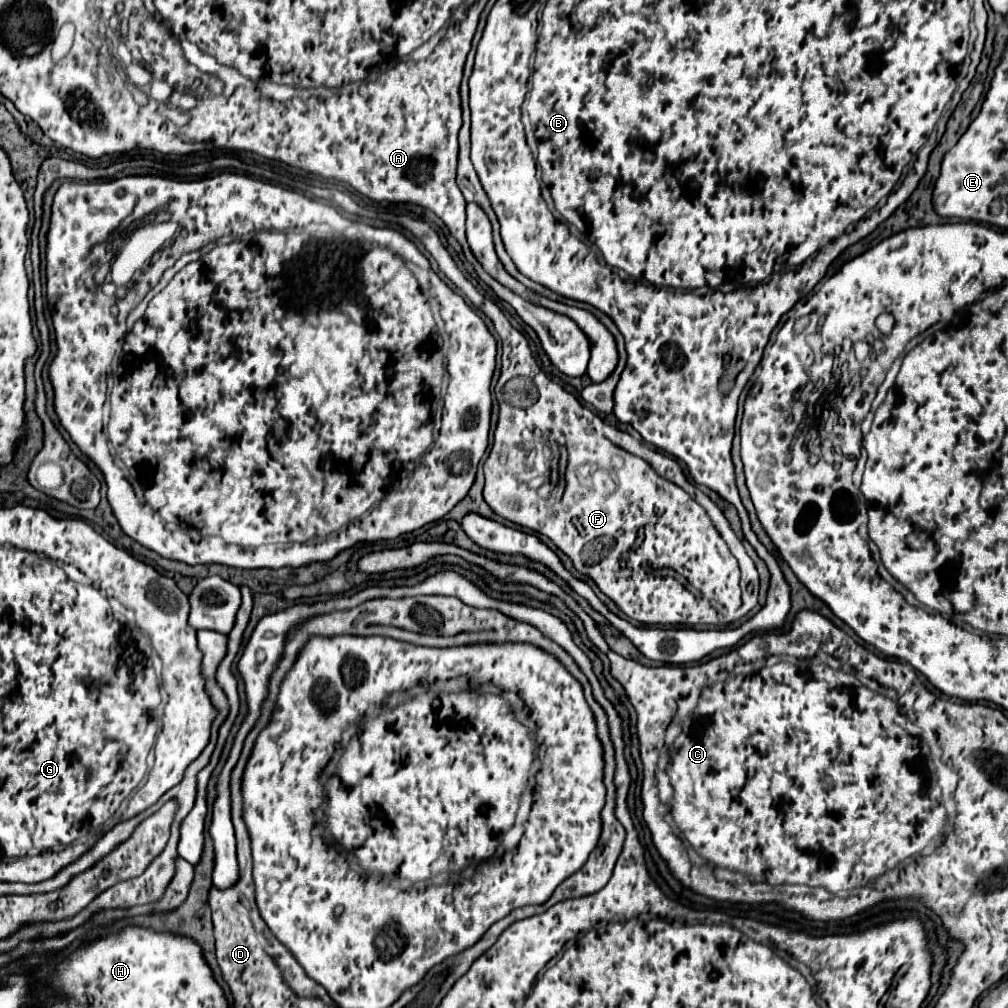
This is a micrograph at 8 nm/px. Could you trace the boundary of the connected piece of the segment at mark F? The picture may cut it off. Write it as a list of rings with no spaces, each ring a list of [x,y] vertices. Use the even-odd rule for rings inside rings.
[[[416,222],[412,234],[424,244],[430,256],[438,262],[440,272],[456,284],[462,296],[492,320],[496,334],[502,338],[502,372],[494,388],[500,412],[498,412],[498,424],[494,430],[492,454],[488,454],[486,464],[484,464],[484,478],[486,478],[484,500],[488,502],[488,506],[502,518],[548,536],[562,552],[566,552],[572,558],[580,574],[590,576],[600,586],[600,590],[620,606],[620,610],[624,610],[630,618],[642,624],[720,626],[720,624],[730,624],[747,615],[758,604],[758,572],[756,572],[752,558],[746,554],[742,542],[732,532],[722,510],[702,490],[698,490],[694,484],[688,482],[680,464],[674,458],[662,452],[656,452],[648,444],[638,442],[630,434],[614,430],[614,428],[608,428],[608,438],[614,444],[602,434],[593,432],[593,421],[604,421],[603,418],[588,408],[584,408],[572,394],[568,394],[564,388],[548,380],[548,376],[534,362],[526,338],[510,326],[510,322],[504,318],[502,310],[493,299],[476,290],[464,278],[464,274],[456,268],[452,256],[442,246],[438,234],[430,226],[426,226],[426,222]],[[542,430],[562,432],[564,436],[564,446],[568,450],[568,468],[566,468],[566,492],[562,494],[562,498],[566,498],[566,502],[550,504],[548,498],[538,496],[538,492],[528,486],[533,457],[523,450],[522,431],[542,432]],[[660,568],[674,570],[684,582],[674,576],[662,576]]]

